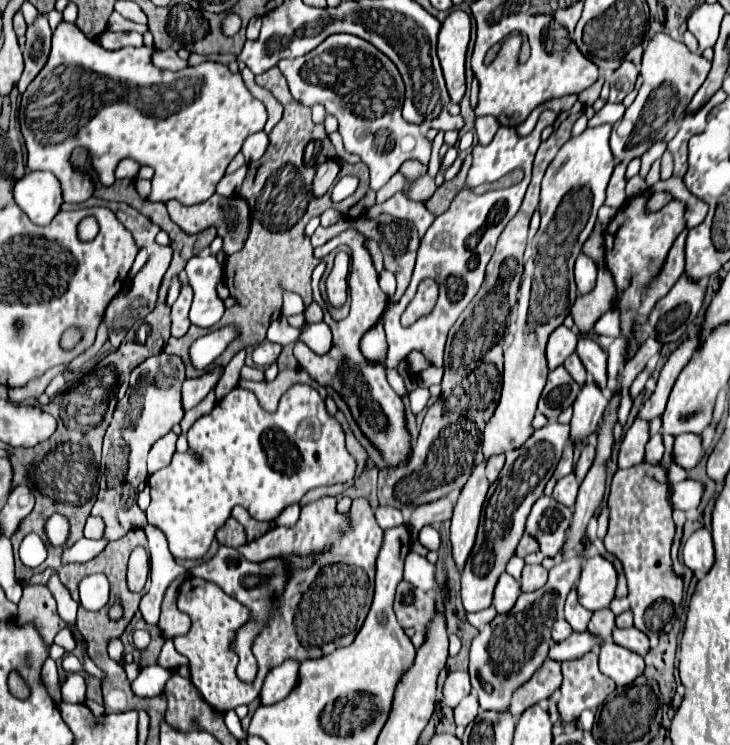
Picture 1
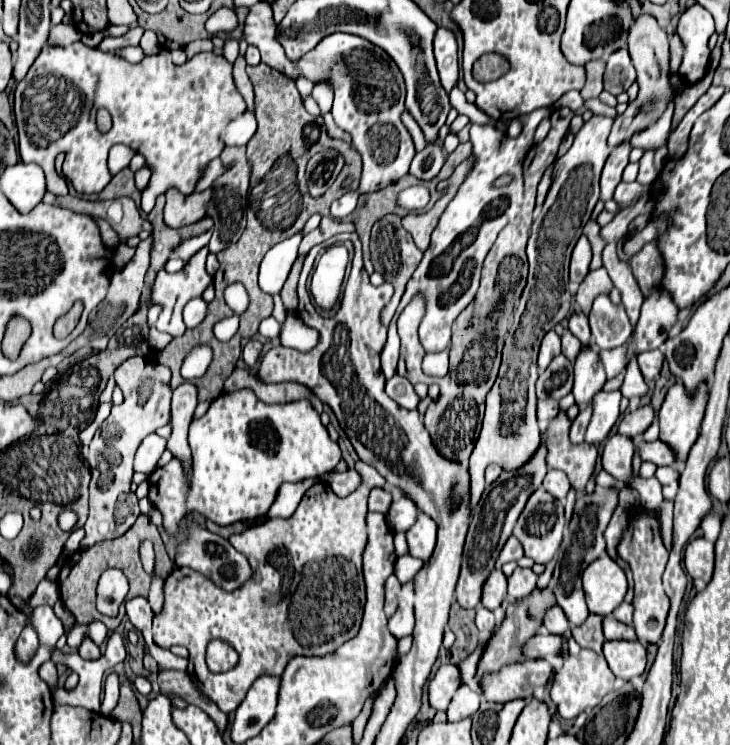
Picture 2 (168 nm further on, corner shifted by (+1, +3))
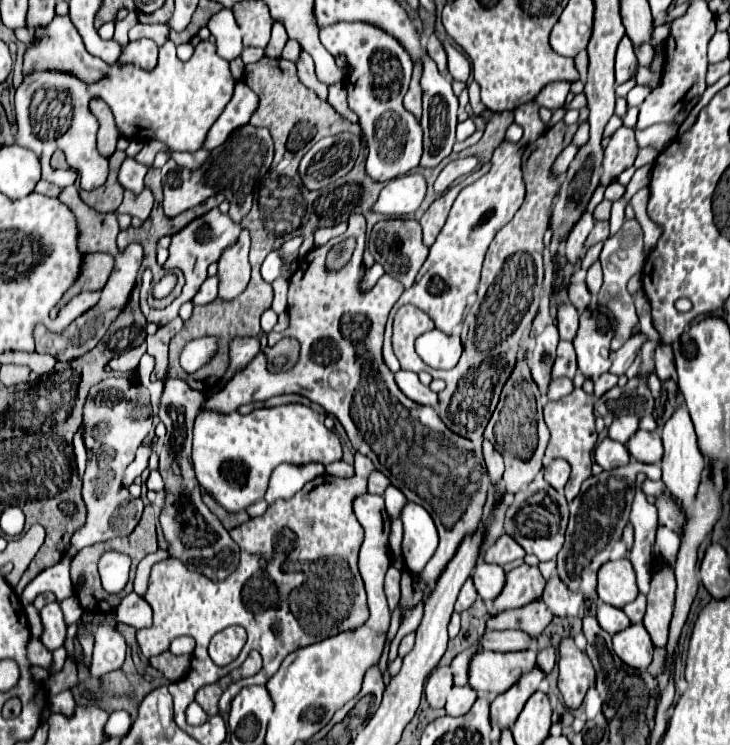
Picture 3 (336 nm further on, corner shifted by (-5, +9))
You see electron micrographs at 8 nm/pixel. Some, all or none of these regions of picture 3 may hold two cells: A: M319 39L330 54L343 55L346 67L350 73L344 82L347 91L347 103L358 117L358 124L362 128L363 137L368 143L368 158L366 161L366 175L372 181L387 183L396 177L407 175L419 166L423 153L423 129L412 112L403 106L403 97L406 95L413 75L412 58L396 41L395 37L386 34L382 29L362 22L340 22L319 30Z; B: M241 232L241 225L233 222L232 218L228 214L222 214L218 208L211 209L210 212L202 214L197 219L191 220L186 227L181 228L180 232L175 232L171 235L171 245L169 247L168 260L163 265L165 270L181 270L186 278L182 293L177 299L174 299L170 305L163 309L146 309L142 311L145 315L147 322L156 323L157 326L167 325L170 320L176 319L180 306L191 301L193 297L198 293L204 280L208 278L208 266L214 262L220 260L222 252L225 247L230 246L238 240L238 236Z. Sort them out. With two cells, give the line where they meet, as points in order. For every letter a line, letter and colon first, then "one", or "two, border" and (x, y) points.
A: one
B: one

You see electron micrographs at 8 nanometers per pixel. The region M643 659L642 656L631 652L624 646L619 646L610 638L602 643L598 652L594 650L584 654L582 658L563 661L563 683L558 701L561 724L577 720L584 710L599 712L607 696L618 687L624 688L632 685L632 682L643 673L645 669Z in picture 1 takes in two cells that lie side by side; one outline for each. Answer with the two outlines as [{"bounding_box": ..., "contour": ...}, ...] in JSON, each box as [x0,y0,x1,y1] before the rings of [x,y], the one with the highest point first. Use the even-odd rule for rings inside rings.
[{"bounding_box":[598,639,645,688],"contour":[[[606,639],[598,650],[598,665],[601,673],[608,676],[618,688],[632,685],[645,669],[644,658],[631,652],[615,641]]]},{"bounding_box":[558,650,617,724],"contour":[[[597,650],[588,652],[576,660],[563,661],[562,673],[563,683],[560,688],[561,697],[558,701],[561,724],[577,720],[584,710],[599,712],[599,709],[604,705],[605,698],[617,689],[613,680],[601,673]]]}]

